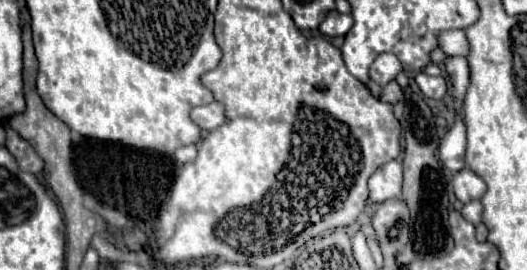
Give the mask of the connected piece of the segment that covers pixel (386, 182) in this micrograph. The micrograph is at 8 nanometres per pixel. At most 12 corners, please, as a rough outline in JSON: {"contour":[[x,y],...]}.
{"contour":[[383,164],[369,178],[369,200],[401,194],[401,168]]}

